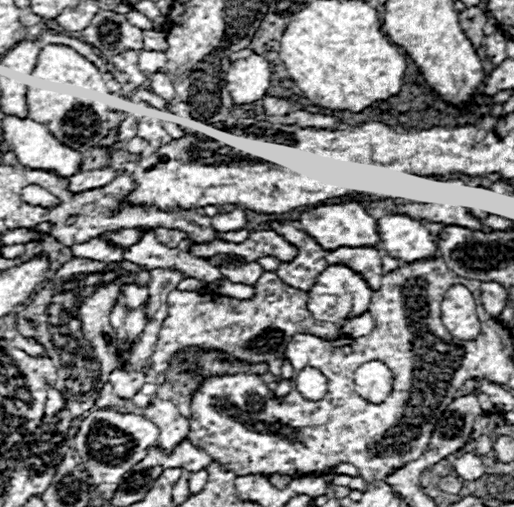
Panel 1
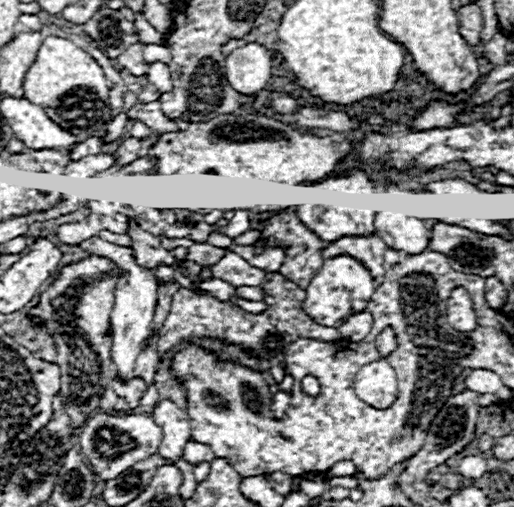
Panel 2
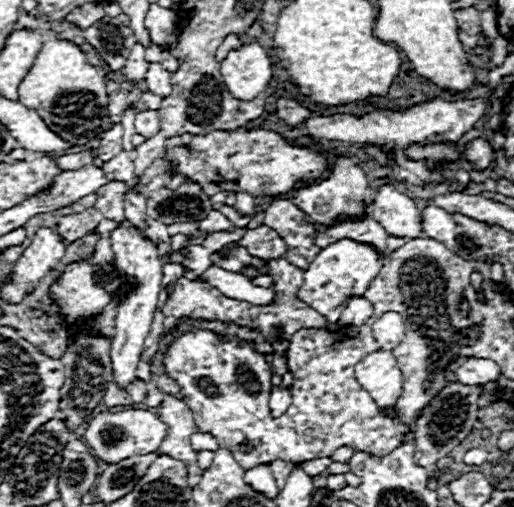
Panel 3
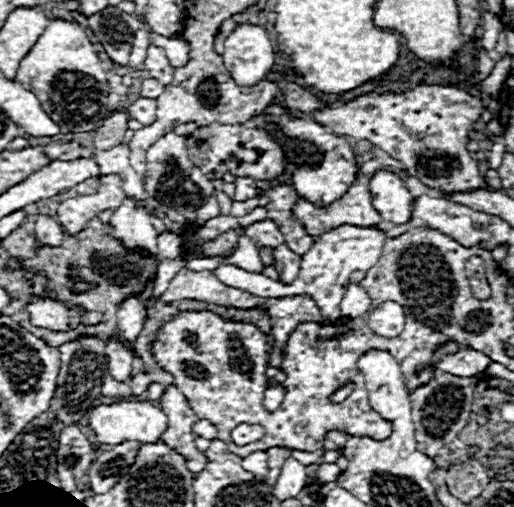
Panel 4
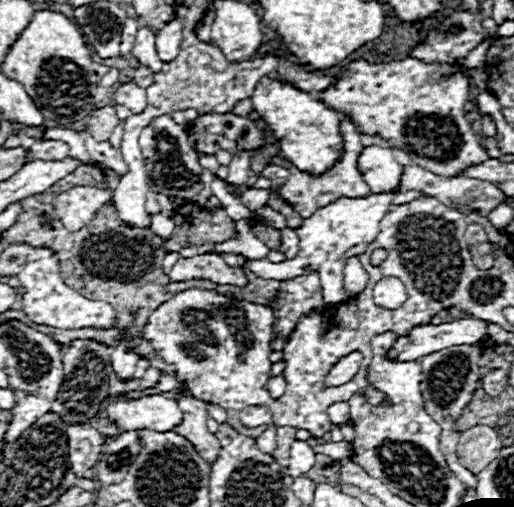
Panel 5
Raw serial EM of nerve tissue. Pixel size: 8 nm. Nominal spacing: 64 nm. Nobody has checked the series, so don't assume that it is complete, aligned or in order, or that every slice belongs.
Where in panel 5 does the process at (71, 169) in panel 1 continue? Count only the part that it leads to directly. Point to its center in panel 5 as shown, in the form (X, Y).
(10, 98)

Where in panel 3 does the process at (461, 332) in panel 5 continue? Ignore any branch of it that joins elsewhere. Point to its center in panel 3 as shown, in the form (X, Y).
(477, 372)

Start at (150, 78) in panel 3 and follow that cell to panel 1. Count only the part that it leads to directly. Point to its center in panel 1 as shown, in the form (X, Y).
(161, 85)

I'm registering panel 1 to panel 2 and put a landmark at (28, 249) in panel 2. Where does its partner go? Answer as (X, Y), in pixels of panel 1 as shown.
(27, 254)

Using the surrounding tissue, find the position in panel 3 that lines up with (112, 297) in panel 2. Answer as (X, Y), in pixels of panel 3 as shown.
(113, 290)

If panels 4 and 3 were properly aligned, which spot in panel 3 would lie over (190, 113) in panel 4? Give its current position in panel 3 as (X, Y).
(189, 124)

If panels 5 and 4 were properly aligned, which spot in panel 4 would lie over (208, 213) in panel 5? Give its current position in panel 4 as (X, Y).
(211, 227)

